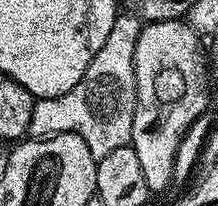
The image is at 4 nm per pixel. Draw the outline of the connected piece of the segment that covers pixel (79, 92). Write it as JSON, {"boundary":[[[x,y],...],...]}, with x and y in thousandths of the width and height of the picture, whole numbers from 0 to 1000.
{"boundary":[[[431,257],[381,383],[326,422],[284,471],[197,471],[151,495],[133,563],[138,670],[248,665],[257,646],[339,646],[399,694],[417,752],[463,767],[509,752],[528,714],[596,699],[610,675],[610,519],[619,417],[610,364],[546,374],[518,354],[518,316],[454,306],[454,267]]]}

